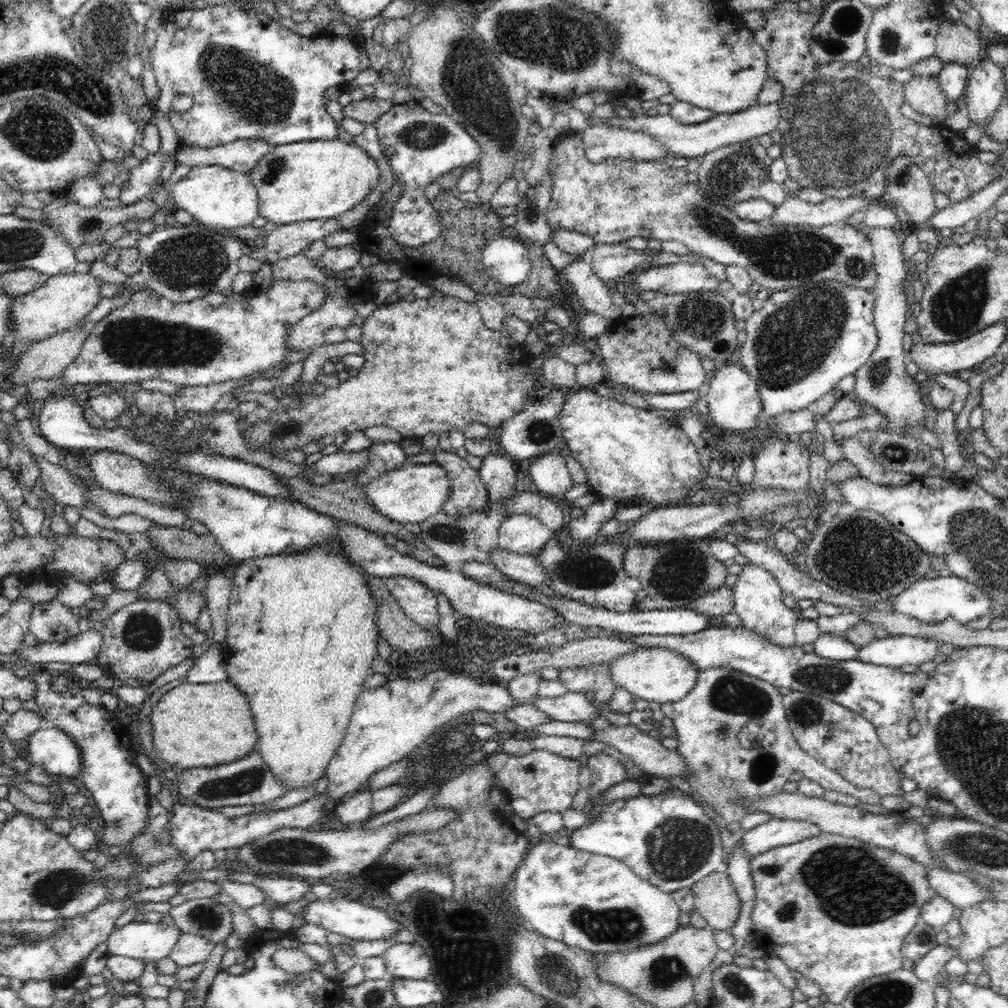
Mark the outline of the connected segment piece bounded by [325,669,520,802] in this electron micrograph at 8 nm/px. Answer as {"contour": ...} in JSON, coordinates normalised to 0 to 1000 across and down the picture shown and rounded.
{"contour":[[[438,664],[425,667],[417,675],[396,671],[391,675],[384,676],[380,681],[371,684],[361,683],[352,696],[343,729],[323,761],[322,766],[326,774],[323,789],[329,795],[337,796],[337,794],[340,795],[345,790],[354,787],[369,769],[413,744],[419,736],[425,734],[426,730],[430,730],[433,724],[440,723],[440,720],[449,713],[466,713],[467,708],[472,704],[497,707],[510,699],[516,698],[511,698],[502,682],[490,676],[479,677],[467,670],[447,669]]]}

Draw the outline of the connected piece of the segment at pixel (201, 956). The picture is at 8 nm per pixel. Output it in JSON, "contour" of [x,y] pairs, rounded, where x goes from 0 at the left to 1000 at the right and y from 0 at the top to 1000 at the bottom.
{"contour":[[[180,925],[176,936],[169,943],[168,949],[177,959],[190,958],[190,956],[206,952],[208,944],[212,942],[212,938],[212,935],[204,930]]]}

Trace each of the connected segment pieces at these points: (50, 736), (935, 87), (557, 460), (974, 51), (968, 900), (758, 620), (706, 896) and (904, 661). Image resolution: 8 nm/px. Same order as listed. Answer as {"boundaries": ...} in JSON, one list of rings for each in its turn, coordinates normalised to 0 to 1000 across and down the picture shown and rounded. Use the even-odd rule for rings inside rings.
{"boundaries":[[[[41,723],[27,735],[28,752],[32,759],[41,760],[49,770],[77,770],[80,765],[79,743],[62,724]]],[[[906,75],[897,82],[897,89],[898,102],[911,113],[925,117],[937,115],[940,99],[929,75]]],[[[555,448],[532,455],[525,469],[533,487],[540,492],[560,490],[568,481],[562,455]]],[[[937,20],[929,38],[929,54],[938,64],[942,62],[958,63],[963,66],[971,61],[972,36],[968,35],[968,29],[959,27],[951,20]]],[[[921,861],[920,872],[928,887],[954,904],[971,895],[983,893],[983,881],[967,877],[958,867]]],[[[746,558],[738,561],[732,570],[732,576],[727,582],[728,608],[734,611],[736,622],[742,623],[764,637],[774,642],[788,642],[789,620],[793,608],[787,607],[778,600],[776,588],[772,577],[758,563]]],[[[706,865],[686,879],[689,901],[707,924],[725,923],[734,907],[734,890],[722,867]]],[[[881,631],[867,634],[851,645],[851,656],[882,663],[906,665],[931,650],[931,637],[925,633]]]]}

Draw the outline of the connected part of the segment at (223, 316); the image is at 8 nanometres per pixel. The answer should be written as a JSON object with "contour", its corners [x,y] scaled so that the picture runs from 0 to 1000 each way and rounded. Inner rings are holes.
{"contour":[[[273,278],[270,281],[268,287],[263,291],[258,291],[254,287],[247,288],[243,291],[236,291],[232,294],[226,294],[225,299],[218,303],[217,305],[211,305],[206,303],[201,297],[193,296],[188,300],[178,300],[174,301],[162,294],[159,294],[151,286],[144,285],[144,287],[139,287],[133,290],[129,294],[129,298],[120,305],[111,307],[105,313],[102,314],[99,319],[94,320],[91,329],[85,333],[85,337],[81,342],[77,353],[66,364],[63,367],[61,371],[62,379],[65,383],[65,387],[71,384],[87,385],[102,380],[110,380],[116,382],[117,384],[122,383],[125,379],[141,379],[143,377],[159,375],[165,377],[165,379],[173,379],[173,381],[178,384],[188,384],[188,383],[210,383],[212,381],[218,381],[217,379],[224,379],[225,377],[236,376],[240,377],[240,380],[245,379],[246,373],[250,371],[258,371],[262,369],[264,375],[275,375],[280,371],[282,366],[279,366],[280,357],[282,357],[282,351],[288,348],[283,340],[283,333],[287,328],[287,325],[294,321],[302,313],[312,310],[318,302],[319,299],[325,295],[324,288],[320,284],[313,280],[313,278]]]}

